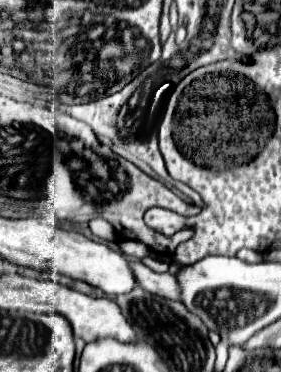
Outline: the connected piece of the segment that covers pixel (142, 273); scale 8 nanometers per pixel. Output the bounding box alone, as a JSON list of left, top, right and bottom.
[131,261,181,301]

